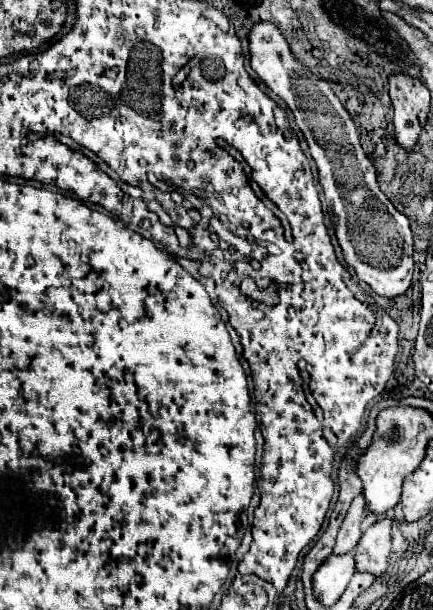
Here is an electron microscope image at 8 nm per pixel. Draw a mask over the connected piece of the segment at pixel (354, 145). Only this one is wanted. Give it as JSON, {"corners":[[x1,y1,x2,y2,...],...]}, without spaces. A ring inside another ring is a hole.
{"corners":[[257,23,249,33,251,67,293,111,297,127,303,131,309,153,319,169,319,183,335,215,335,235,343,249,345,261,355,269,377,295,393,299,403,295,413,275,413,233,409,219,399,213,377,185,373,163,367,159,353,117,331,91,329,83,315,77,297,61,273,23]]}

